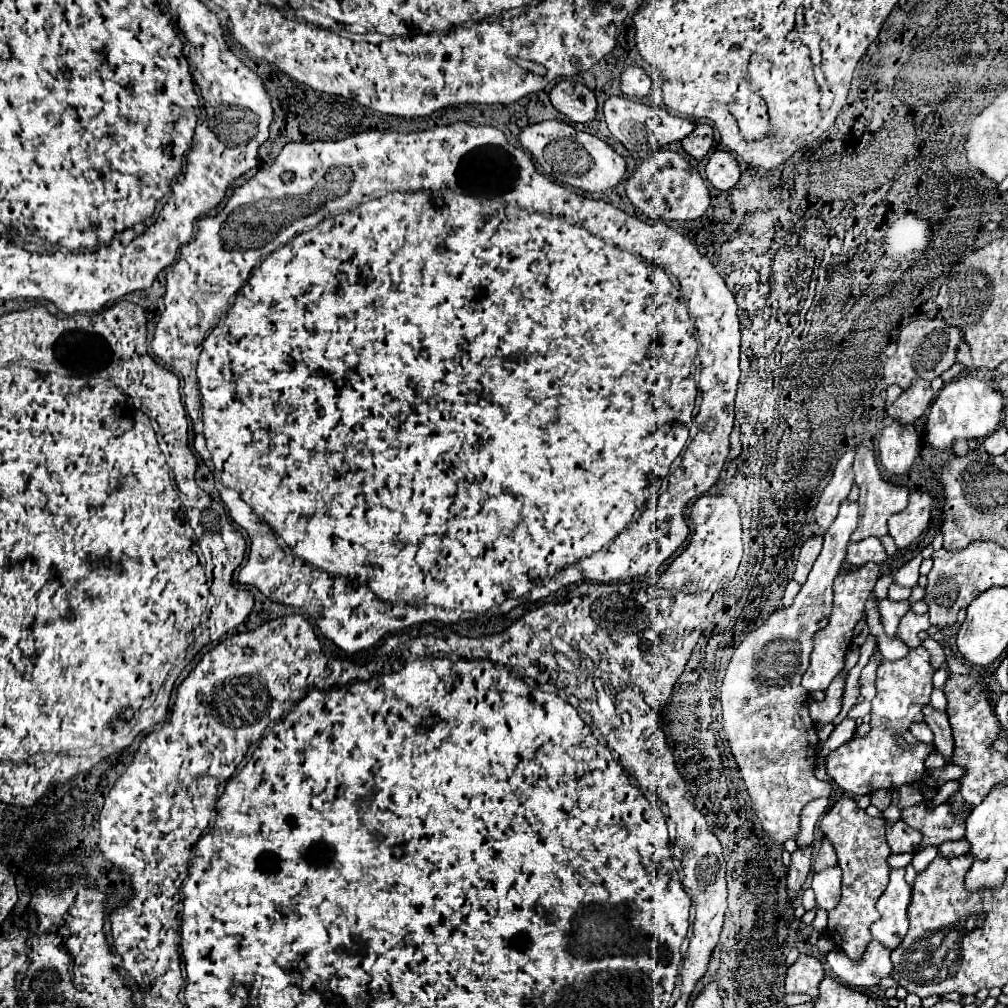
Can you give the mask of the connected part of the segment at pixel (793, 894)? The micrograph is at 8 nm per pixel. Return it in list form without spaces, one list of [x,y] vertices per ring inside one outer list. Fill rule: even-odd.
[[[803,846],[797,848],[791,854],[791,866],[787,872],[787,892],[789,892],[789,900],[797,898],[801,892],[801,886],[805,884],[809,870],[811,870],[811,846]]]

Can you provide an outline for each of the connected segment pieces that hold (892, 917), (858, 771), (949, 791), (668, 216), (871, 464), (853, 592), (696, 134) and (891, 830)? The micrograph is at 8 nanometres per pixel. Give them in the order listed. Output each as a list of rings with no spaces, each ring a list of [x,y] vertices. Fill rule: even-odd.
[[[905,868],[891,870],[891,880],[877,902],[881,918],[871,924],[871,934],[887,950],[895,950],[907,934],[907,906],[911,902],[911,888],[905,882]]]
[[[919,646],[909,650],[909,654],[895,662],[881,662],[877,668],[877,694],[871,700],[871,732],[863,738],[855,738],[835,752],[829,754],[827,774],[853,796],[871,794],[879,788],[899,788],[905,784],[915,786],[923,782],[925,776],[925,758],[931,754],[931,744],[925,742],[903,742],[903,732],[911,724],[923,722],[923,708],[929,704],[933,690],[931,678],[935,668],[929,662],[929,652]]]
[[[959,780],[948,781],[942,785],[938,790],[937,796],[933,799],[933,802],[929,806],[937,806],[946,802],[958,789],[960,788]]]
[[[657,150],[645,158],[625,180],[625,192],[631,204],[651,220],[695,220],[711,202],[707,184],[699,176],[697,168],[693,168],[675,150]]]
[[[863,446],[857,448],[855,462],[853,462],[853,472],[855,472],[855,484],[859,486],[861,494],[859,494],[859,500],[857,500],[857,504],[859,504],[859,526],[851,534],[851,542],[859,542],[859,540],[863,540],[867,536],[887,534],[887,520],[889,520],[891,514],[897,514],[907,506],[909,488],[887,482],[879,472],[879,466],[877,466],[877,460],[875,460],[873,452],[869,452]]]
[[[869,562],[851,572],[837,574],[835,584],[833,584],[833,590],[835,590],[833,614],[829,618],[829,624],[825,628],[821,628],[819,632],[815,632],[815,636],[813,636],[811,666],[807,668],[807,674],[803,676],[803,682],[801,682],[805,686],[805,690],[809,690],[809,692],[827,690],[831,680],[843,670],[843,656],[851,646],[855,626],[865,618],[865,600],[867,600],[869,592],[873,590],[877,578],[879,578],[879,564],[875,564],[875,562]]]
[[[697,124],[695,130],[681,140],[681,144],[689,156],[701,160],[713,146],[713,128],[709,124]]]
[[[897,820],[893,824],[885,822],[887,830],[887,844],[893,852],[913,852],[921,844],[921,832],[905,826],[903,820]]]

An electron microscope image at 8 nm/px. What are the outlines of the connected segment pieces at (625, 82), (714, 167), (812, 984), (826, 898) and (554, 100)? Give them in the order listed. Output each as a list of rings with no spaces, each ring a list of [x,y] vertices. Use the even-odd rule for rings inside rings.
[[[629,66],[623,74],[621,74],[621,90],[627,98],[633,100],[641,100],[649,94],[651,90],[651,78],[647,72],[643,72],[643,68],[637,66]]]
[[[717,148],[711,154],[705,172],[707,172],[707,180],[717,190],[731,190],[739,180],[739,164],[735,156],[729,150],[721,150],[721,148]]]
[[[799,954],[795,964],[789,966],[789,970],[787,970],[785,990],[787,990],[787,994],[803,992],[803,994],[809,994],[815,998],[819,994],[817,986],[823,980],[823,976],[825,976],[825,970],[815,956]]]
[[[833,866],[829,870],[817,872],[813,876],[811,888],[815,892],[817,906],[823,910],[833,910],[841,900],[841,868]]]
[[[561,80],[551,90],[551,104],[573,122],[589,122],[597,112],[593,92],[583,84],[573,84],[569,80]]]

